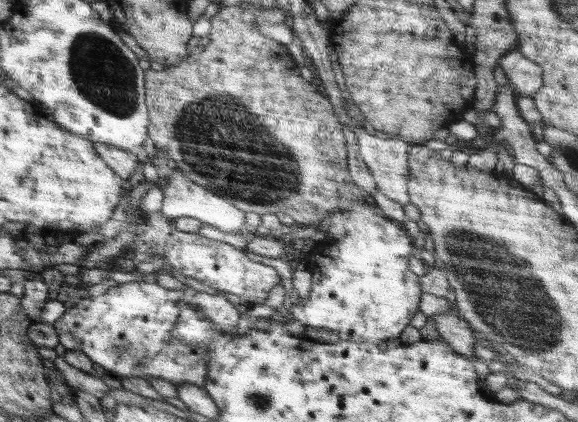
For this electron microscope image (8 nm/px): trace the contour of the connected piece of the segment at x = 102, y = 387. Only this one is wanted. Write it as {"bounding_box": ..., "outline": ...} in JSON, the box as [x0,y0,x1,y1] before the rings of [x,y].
{"bounding_box":[53,356,114,399],"outline":[[[57,356],[53,363],[72,389],[85,391],[98,399],[102,399],[107,394],[107,391],[114,389],[107,386],[101,379],[101,376],[85,373],[77,369],[77,367],[69,365],[63,356]]]}

